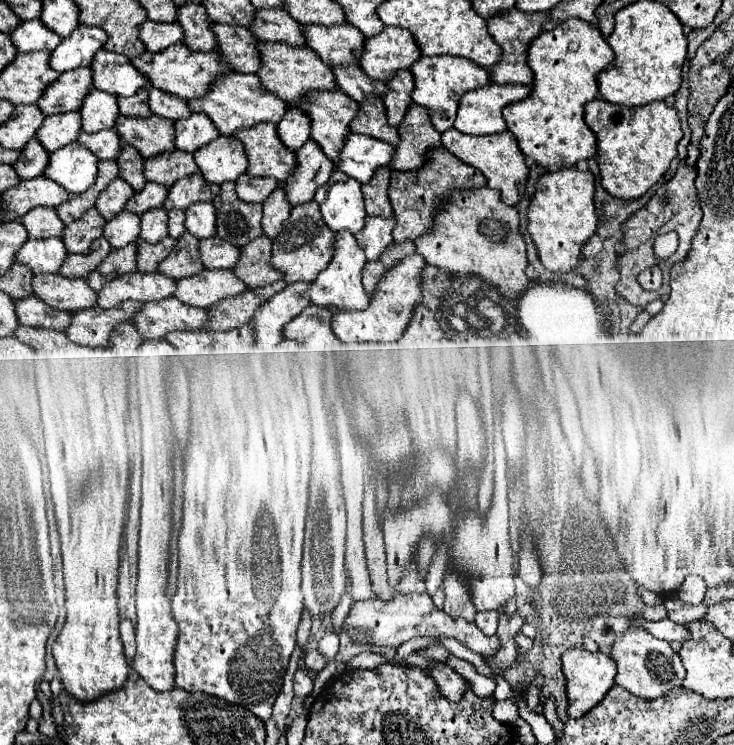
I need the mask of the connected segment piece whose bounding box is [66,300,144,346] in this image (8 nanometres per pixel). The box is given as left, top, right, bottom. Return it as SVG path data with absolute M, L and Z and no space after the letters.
M128 300L110 310L104 310L100 306L78 310L72 314L66 336L82 346L108 346L110 334L116 330L116 324L132 320L142 306L142 302Z

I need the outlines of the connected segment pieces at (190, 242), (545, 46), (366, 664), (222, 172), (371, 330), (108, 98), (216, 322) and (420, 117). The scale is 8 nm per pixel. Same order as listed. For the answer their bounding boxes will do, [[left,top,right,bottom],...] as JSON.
[[158,232,204,280],[502,20,614,170],[346,652,388,670],[196,136,248,184],[332,254,426,344],[80,88,120,132],[206,280,286,330],[392,104,442,170]]

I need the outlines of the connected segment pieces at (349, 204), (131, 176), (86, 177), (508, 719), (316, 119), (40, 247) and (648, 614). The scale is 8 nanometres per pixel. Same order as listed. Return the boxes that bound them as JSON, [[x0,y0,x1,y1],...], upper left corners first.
[[314,172,364,234],[116,142,148,192],[44,142,98,194],[492,700,520,724],[300,92,360,160],[16,238,68,274],[640,606,668,620]]

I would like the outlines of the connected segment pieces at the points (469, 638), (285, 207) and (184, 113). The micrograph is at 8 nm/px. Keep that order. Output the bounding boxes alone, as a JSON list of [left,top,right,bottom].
[[344,594,500,656],[262,186,290,238],[148,88,192,122]]

